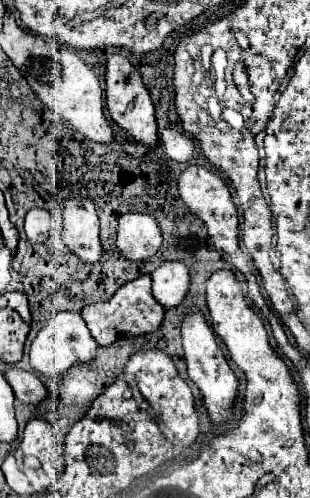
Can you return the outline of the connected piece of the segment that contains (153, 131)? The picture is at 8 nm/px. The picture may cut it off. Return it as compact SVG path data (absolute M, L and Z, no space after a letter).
M112 54L106 62L106 106L112 120L130 132L136 140L146 146L154 146L158 142L158 128L154 118L154 104L150 100L150 92L142 84L142 76L136 64L132 64L122 54Z

